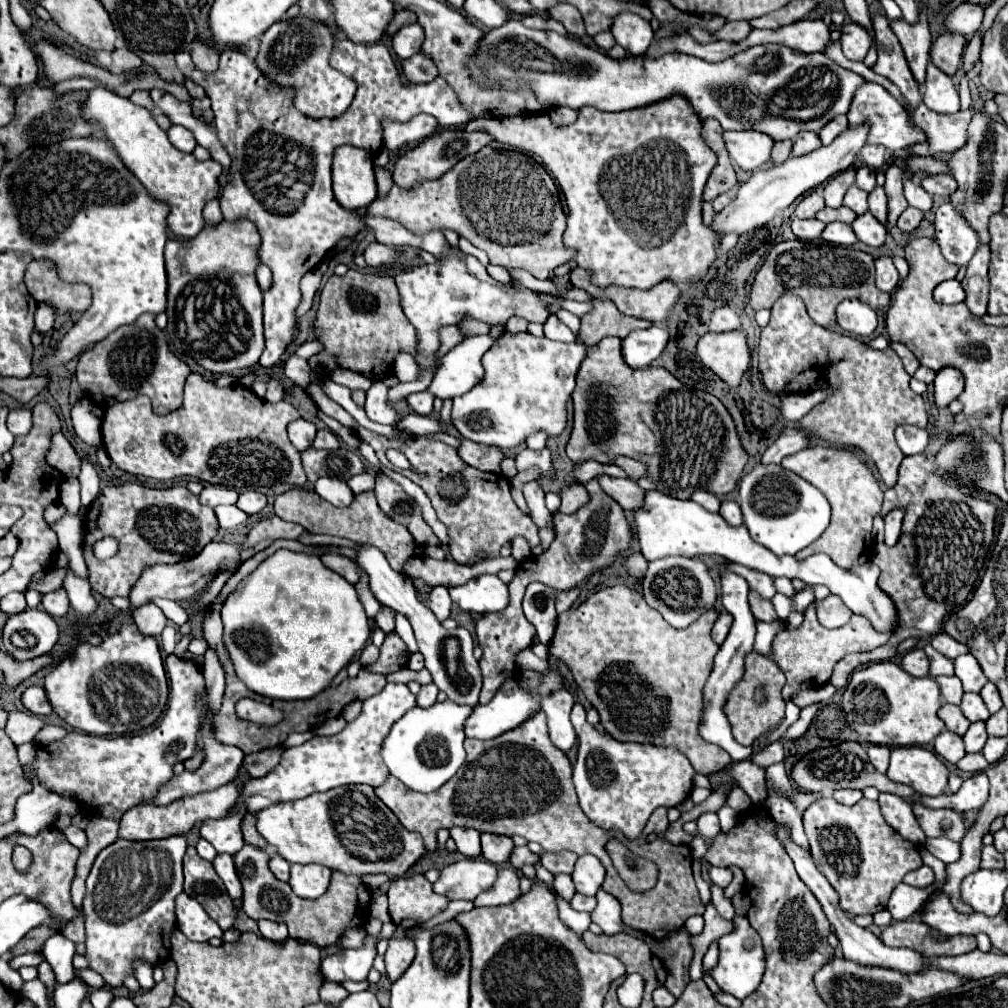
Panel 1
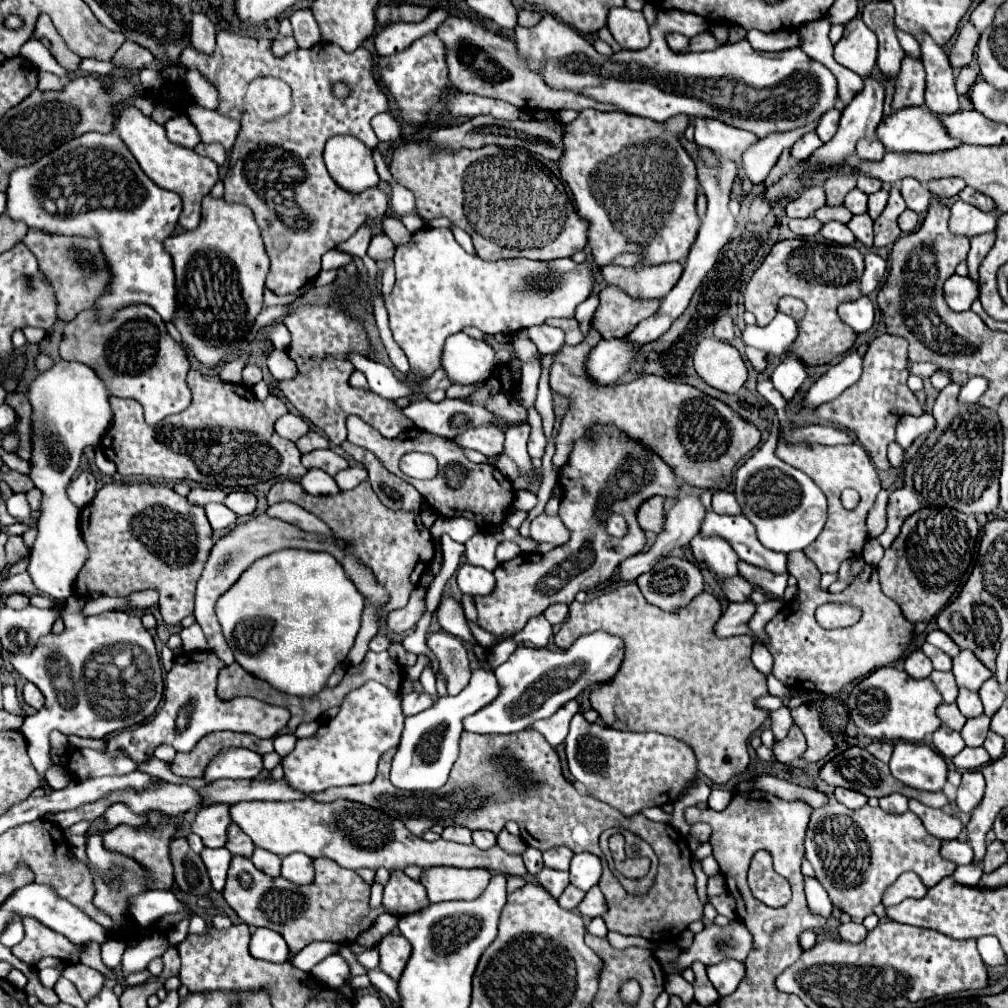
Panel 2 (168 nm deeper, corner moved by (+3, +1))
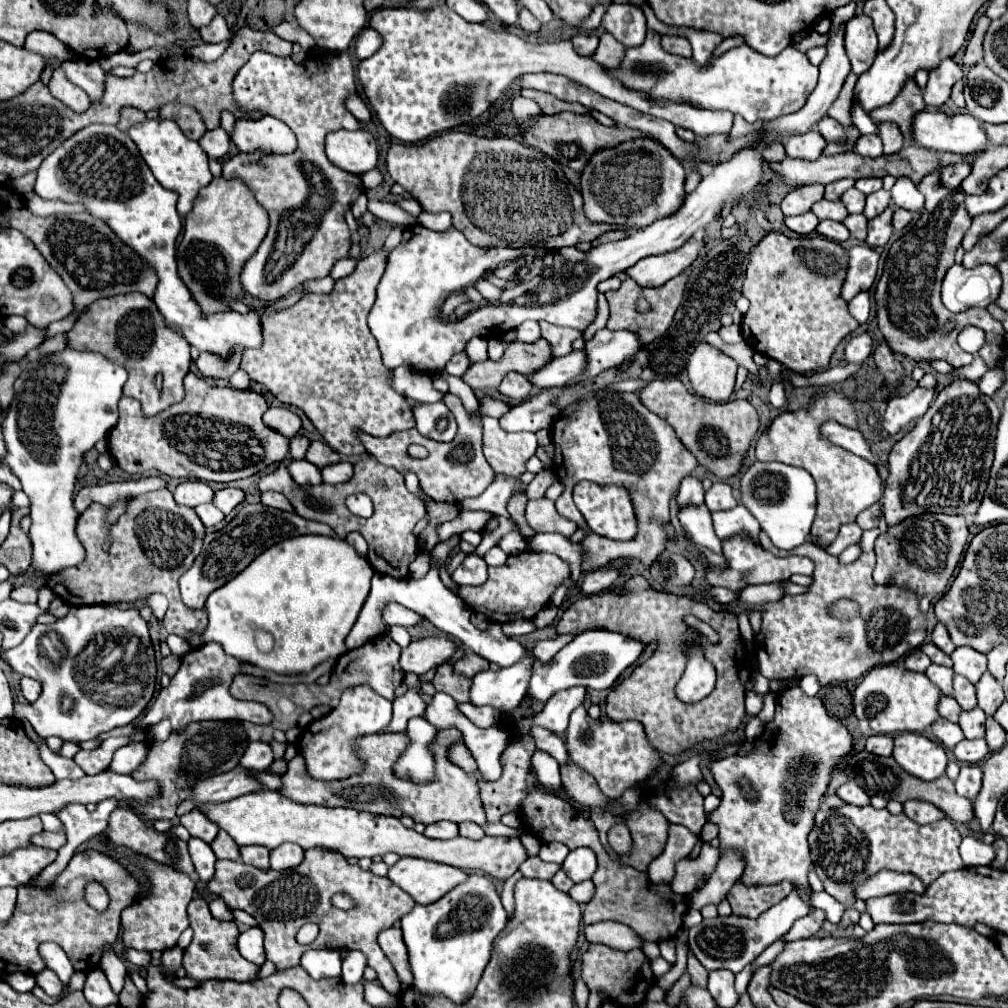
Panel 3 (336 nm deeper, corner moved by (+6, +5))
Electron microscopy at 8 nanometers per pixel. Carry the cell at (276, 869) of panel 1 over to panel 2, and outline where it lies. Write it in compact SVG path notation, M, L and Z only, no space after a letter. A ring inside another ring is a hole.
M255 848L253 856L251 856L251 862L255 864L257 870L265 872L271 878L277 878L281 874L281 858L263 850L263 848Z

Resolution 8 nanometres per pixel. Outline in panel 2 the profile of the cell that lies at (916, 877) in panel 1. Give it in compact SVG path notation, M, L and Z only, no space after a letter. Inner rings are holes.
M907 872L899 876L899 880L891 884L891 888L887 888L887 894L883 894L883 906L895 906L905 898L923 898L925 892L927 888L919 880L919 876L915 876L915 872Z

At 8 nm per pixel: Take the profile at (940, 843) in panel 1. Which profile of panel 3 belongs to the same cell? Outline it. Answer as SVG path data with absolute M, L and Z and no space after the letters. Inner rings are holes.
M968 836L968 838L962 838L960 856L964 866L988 866L994 860L994 850L992 846Z

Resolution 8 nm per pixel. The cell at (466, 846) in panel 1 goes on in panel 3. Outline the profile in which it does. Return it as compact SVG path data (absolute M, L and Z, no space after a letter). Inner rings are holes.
M436 822L432 826L426 826L424 836L428 838L456 838L458 834L458 824L454 822Z

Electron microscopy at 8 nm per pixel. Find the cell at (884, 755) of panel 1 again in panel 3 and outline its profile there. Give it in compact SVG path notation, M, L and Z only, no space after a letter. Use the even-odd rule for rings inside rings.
M870 736L866 740L866 750L876 756L890 756L892 754L892 736Z

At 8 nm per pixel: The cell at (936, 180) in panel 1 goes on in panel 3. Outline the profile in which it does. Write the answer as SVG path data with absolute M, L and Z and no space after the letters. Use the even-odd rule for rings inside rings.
M956 164L952 168L942 168L940 170L940 184L950 190L956 190L968 174L970 174L970 164Z

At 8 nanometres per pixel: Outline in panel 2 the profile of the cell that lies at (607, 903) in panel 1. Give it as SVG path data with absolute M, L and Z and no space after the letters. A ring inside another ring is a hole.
M593 886L587 894L585 894L585 898L579 902L579 908L577 908L583 916L587 916L587 918L597 918L597 916L601 916L601 914L605 914L607 912L607 902L605 902L605 896L603 896L603 892L599 890L599 886Z

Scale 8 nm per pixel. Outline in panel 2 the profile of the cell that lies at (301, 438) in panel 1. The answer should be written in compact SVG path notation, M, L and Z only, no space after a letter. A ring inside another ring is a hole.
M283 414L275 424L273 424L275 432L291 442L297 442L301 436L305 436L309 432L309 426L307 422L297 416L297 414Z

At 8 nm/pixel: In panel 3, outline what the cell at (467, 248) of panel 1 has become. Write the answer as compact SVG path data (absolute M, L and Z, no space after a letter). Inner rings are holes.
M370 200L368 210L374 216L378 216L390 224L398 224L398 226L418 224L418 216L408 214L404 208L400 208L396 202L390 202L390 200Z

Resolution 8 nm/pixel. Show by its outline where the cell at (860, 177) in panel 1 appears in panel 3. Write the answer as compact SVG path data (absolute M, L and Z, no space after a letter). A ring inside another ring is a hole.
M860 178L860 180L856 180L856 188L862 194L872 194L872 192L876 192L876 190L882 188L882 180L876 180L876 178Z

